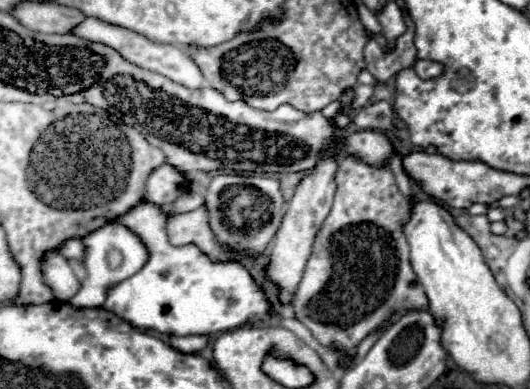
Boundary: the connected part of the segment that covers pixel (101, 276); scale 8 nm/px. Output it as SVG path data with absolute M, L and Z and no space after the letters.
M109 222L97 230L93 230L91 234L87 234L83 238L83 246L85 246L83 266L87 270L87 276L81 282L79 292L69 300L69 302L73 302L73 306L81 306L81 308L103 306L107 292L113 286L117 286L119 282L123 282L129 276L133 276L135 272L139 272L143 268L143 264L147 262L147 250L145 250L143 242L139 240L139 236L121 224Z

